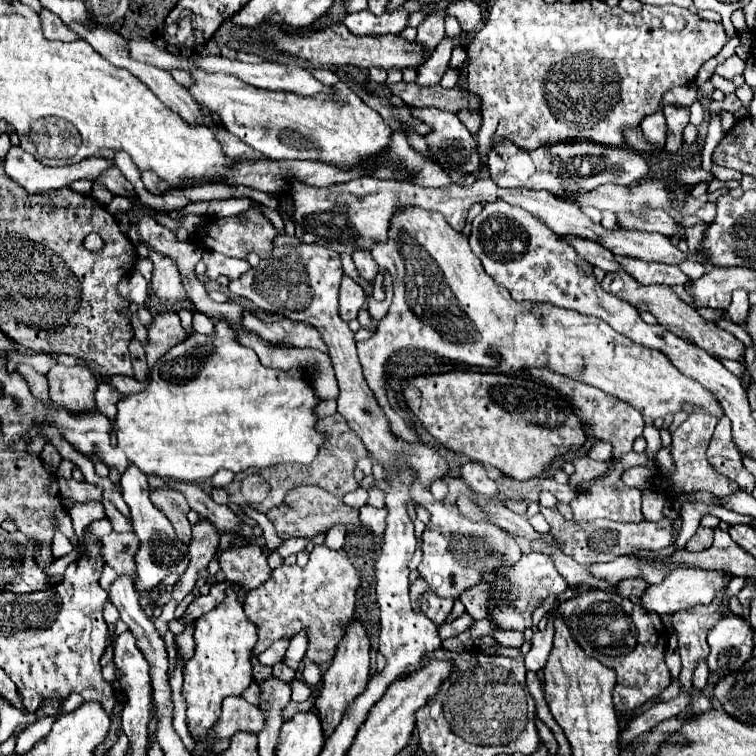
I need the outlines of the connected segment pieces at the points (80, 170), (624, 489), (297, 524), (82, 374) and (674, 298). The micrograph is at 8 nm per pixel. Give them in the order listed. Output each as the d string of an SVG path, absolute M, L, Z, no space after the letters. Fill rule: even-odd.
M12 146L6 154L4 172L18 182L30 194L42 194L48 190L58 190L70 186L76 180L96 180L102 170L110 168L112 162L104 158L88 158L72 166L44 166L32 154L24 152L20 146Z
M622 478L610 486L592 486L588 492L580 492L570 502L576 522L590 522L596 518L608 518L614 522L640 522L642 520L642 490L628 488Z
M300 486L300 488L294 488L290 494L288 494L288 506L282 504L282 506L276 506L268 512L268 518L272 520L278 536L282 540L288 540L288 538L314 538L316 534L324 532L324 530L330 530L336 522L346 522L348 528L356 526L360 520L358 520L358 510L356 508L350 508L348 504L342 502L342 498L338 496L332 496L328 494L326 490L318 488L318 486Z
M58 364L48 372L46 378L50 384L50 398L66 410L80 412L92 410L96 406L94 390L98 378L88 366L76 364L68 368Z
M606 274L606 278L602 280L602 288L608 294L614 294L614 296L630 302L632 306L636 306L638 312L650 312L650 314L654 314L656 320L658 320L658 324L662 324L664 328L672 330L680 338L684 338L684 340L688 340L688 342L692 342L696 346L702 346L712 356L716 354L716 356L722 356L722 358L732 358L732 360L740 360L744 356L744 344L738 338L734 338L730 332L718 328L716 324L706 322L696 312L696 308L692 308L690 304L686 304L684 300L680 300L678 294L670 286L658 286L658 284L642 286L630 274Z

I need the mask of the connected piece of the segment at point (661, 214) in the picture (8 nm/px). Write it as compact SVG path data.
M646 210L644 216L632 216L632 214L618 214L618 226L626 230L644 230L644 232L660 232L664 236L682 234L686 240L686 232L682 226L678 226L664 210Z

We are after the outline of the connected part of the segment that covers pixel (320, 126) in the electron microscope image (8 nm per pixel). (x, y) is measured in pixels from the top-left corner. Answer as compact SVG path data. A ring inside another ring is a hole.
M192 70L196 84L190 94L210 112L216 112L228 132L238 136L271 160L316 160L332 162L340 168L356 168L360 158L370 158L386 150L392 130L384 126L380 114L366 106L344 82L334 84L332 94L298 96L292 92L272 92L240 86L238 78L224 74L204 74Z

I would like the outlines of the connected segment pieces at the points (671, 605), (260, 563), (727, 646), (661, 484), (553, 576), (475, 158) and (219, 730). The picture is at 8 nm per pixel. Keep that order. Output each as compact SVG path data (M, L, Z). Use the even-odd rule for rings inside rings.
M674 570L670 574L666 574L662 584L648 588L648 594L642 596L642 606L648 610L654 610L658 614L674 614L680 610L690 610L698 604L708 606L716 598L716 594L726 588L728 582L730 582L730 578L726 574L712 572L712 570Z
M256 542L250 544L230 544L226 550L218 548L214 558L220 564L220 570L226 574L226 580L242 586L244 590L252 590L270 578L270 568L266 564L266 556L262 554Z
M728 614L718 620L718 624L708 632L708 666L714 674L724 676L738 670L750 656L754 648L754 632L746 618L738 614Z
M690 414L688 420L684 420L674 430L670 454L672 454L672 460L674 460L676 468L672 472L660 472L656 476L656 488L660 492L664 492L666 496L670 496L670 500L674 500L672 496L692 494L692 492L698 492L698 490L712 492L714 496L728 496L728 494L732 494L732 490L740 490L740 488L734 486L734 482L730 482L722 474L716 474L712 470L712 466L708 464L706 450L708 450L708 444L712 440L712 436L714 436L716 424L718 424L718 418L712 416L712 414Z
M540 552L522 554L520 562L514 566L500 566L492 584L492 596L488 596L488 620L498 630L518 630L524 632L532 626L532 614L538 606L546 602L550 594L564 592L568 588L562 574L556 570L554 560Z
M410 108L410 112L416 120L420 120L432 128L432 132L428 132L424 138L426 138L426 144L428 144L434 160L446 172L458 172L460 176L466 176L466 174L474 174L480 170L480 156L476 150L476 140L454 112L438 110L438 108Z
M228 696L222 702L222 716L216 722L214 728L208 730L204 744L212 744L216 740L230 738L238 730L248 730L248 732L260 732L266 724L266 718L260 708L248 704L244 698L238 696Z

